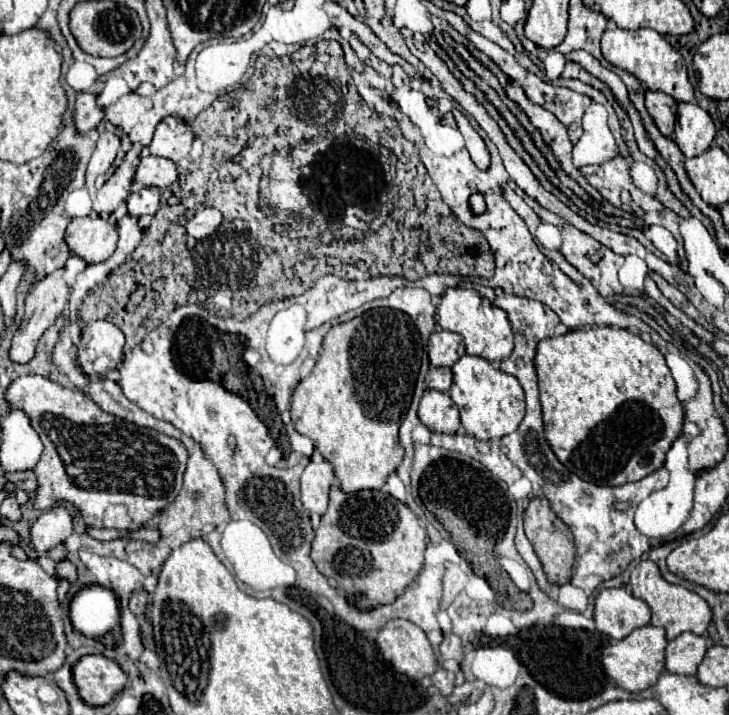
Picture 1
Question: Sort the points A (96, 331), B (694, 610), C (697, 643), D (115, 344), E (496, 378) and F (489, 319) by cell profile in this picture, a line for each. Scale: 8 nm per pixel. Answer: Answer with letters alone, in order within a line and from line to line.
A D
B
C
E
F

